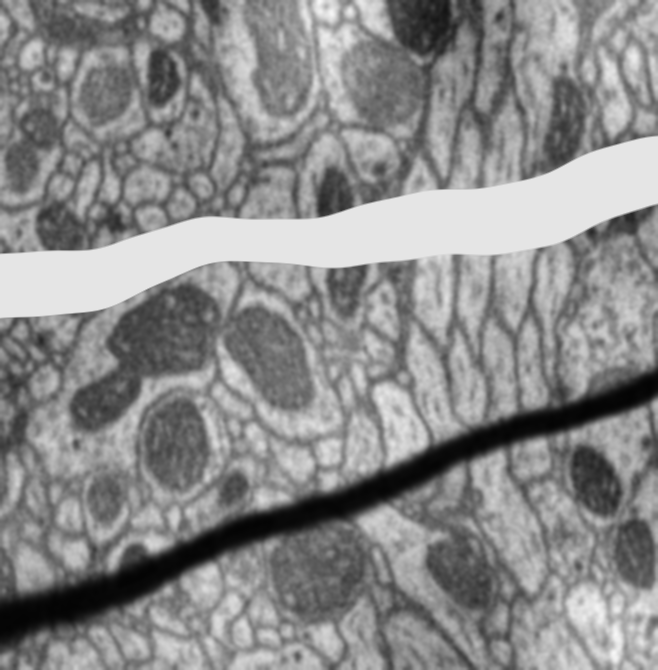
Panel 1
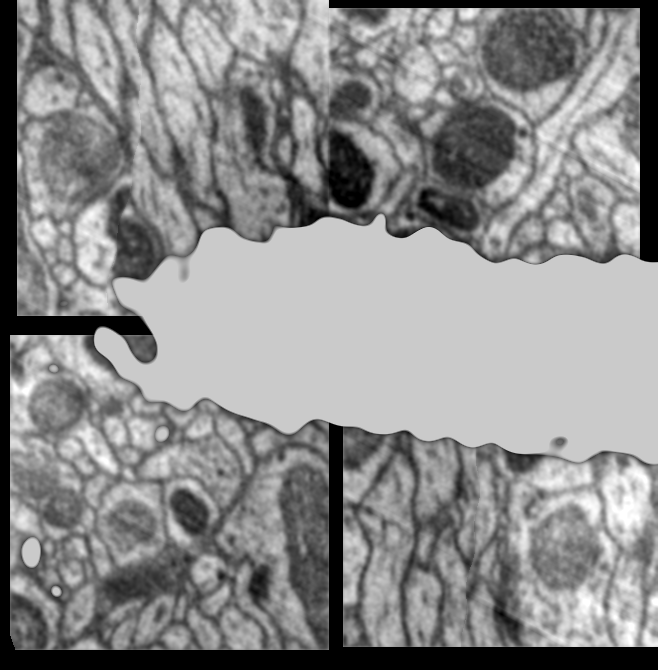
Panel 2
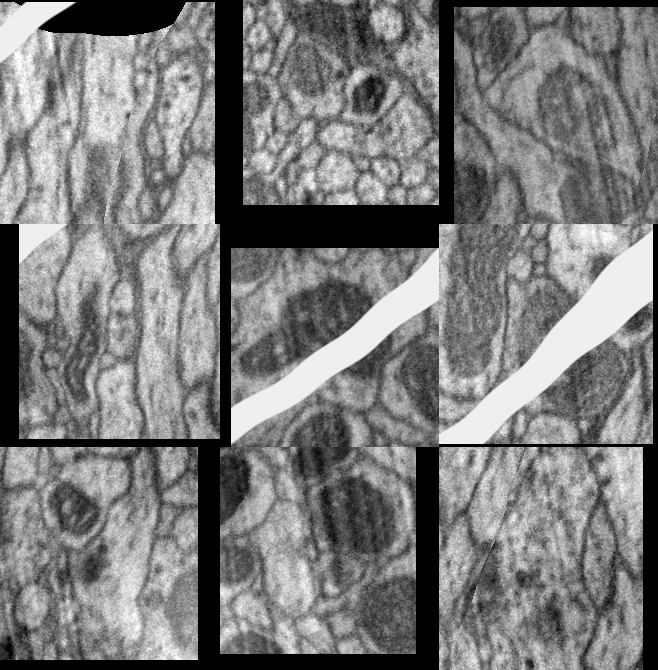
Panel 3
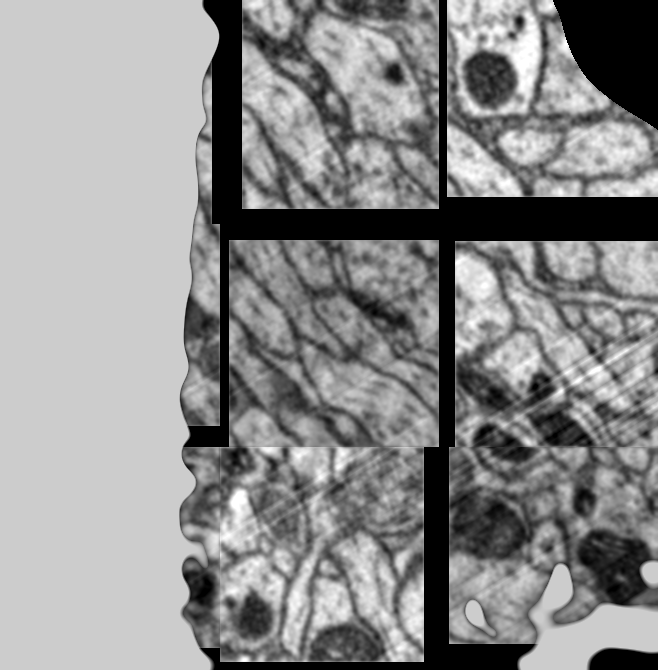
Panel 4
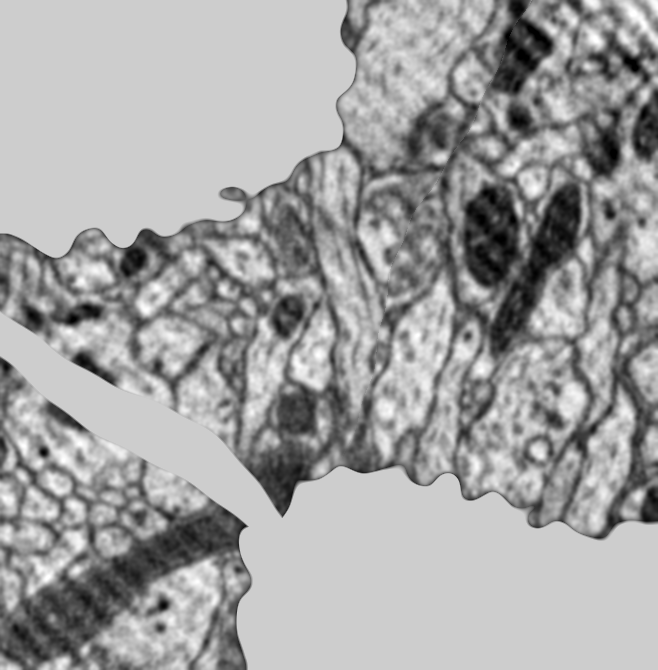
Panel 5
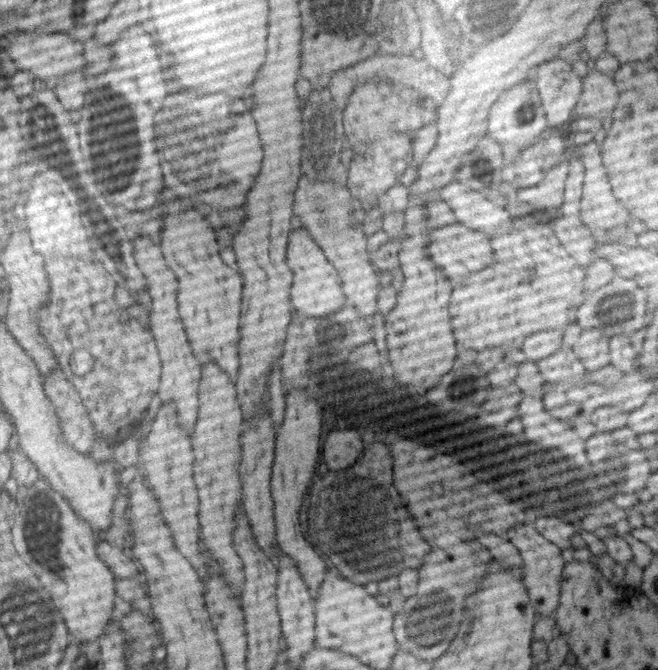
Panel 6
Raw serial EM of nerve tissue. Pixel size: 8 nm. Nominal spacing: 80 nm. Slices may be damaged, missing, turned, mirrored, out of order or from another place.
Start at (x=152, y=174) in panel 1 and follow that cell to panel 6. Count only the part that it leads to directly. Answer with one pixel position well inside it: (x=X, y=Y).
(x=562, y=366)

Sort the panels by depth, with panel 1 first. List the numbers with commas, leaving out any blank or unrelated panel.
1, 2, 3, 4, 5, 6

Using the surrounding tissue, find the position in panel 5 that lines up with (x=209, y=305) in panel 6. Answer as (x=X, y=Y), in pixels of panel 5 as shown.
(x=402, y=410)

